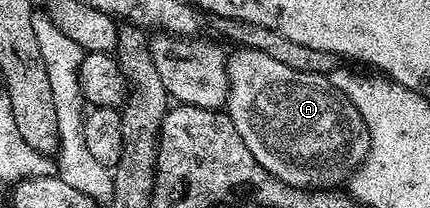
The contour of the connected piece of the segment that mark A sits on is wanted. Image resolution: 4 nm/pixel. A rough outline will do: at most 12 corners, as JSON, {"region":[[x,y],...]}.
{"region":[[250,49],[225,110],[284,184],[342,188],[367,126],[326,75]]}

